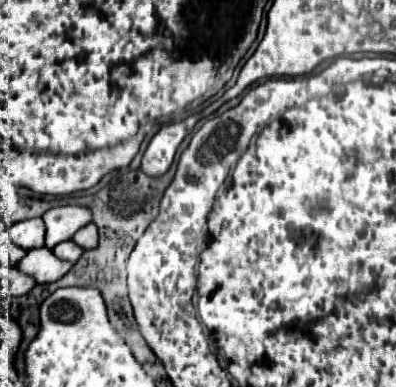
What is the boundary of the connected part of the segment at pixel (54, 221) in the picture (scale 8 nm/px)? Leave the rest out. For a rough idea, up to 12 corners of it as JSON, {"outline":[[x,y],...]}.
{"outline":[[53,207],[43,215],[45,247],[71,239],[91,223],[85,207]]}

